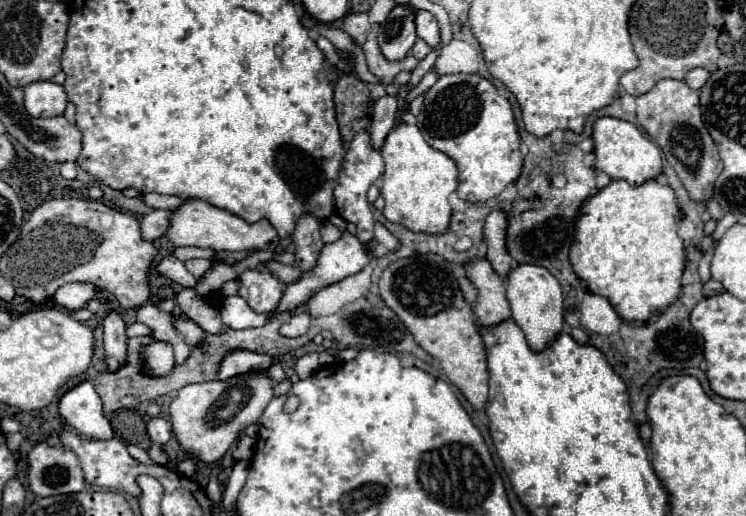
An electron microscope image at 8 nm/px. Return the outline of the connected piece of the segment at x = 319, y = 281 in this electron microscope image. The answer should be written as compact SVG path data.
M331 215L329 221L343 229L343 237L341 237L339 241L329 243L329 245L323 247L321 257L319 257L319 263L317 263L317 267L315 267L313 271L303 273L303 277L301 277L297 283L291 283L291 285L285 287L283 299L281 299L281 303L279 303L279 311L293 311L293 309L299 307L301 303L305 303L315 291L319 291L321 287L325 287L325 285L329 285L329 283L335 283L335 281L341 281L341 279L345 279L345 277L349 277L349 275L355 275L357 271L361 271L361 269L367 265L367 261L373 257L371 251L365 251L365 249L363 249L363 245L359 243L357 237L353 237L353 235L349 235L349 233L345 231L345 221L343 221L339 215Z

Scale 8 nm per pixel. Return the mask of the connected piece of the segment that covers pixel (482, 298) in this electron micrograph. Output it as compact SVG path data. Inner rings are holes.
M487 259L465 263L469 281L477 287L479 297L473 307L477 315L477 323L481 327L495 327L503 321L511 319L509 301L505 297L505 283L501 277L491 269Z

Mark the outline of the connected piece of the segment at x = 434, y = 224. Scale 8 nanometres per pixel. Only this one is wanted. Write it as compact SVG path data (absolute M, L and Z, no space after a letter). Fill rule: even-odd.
M401 123L385 139L381 149L385 159L381 195L385 199L383 215L391 223L399 223L415 233L441 235L451 221L449 195L457 189L457 165L445 153L433 149L423 139L417 125Z

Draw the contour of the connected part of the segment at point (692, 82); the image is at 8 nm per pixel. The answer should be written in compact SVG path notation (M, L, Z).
M695 67L695 69L691 69L691 71L685 75L683 81L685 81L691 89L701 89L707 79L709 79L709 71L703 69L703 67Z

